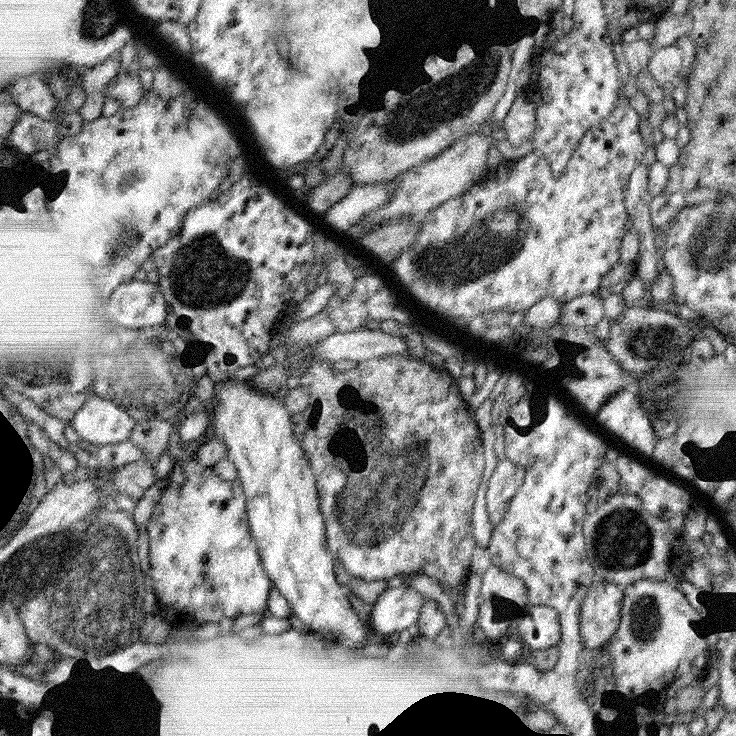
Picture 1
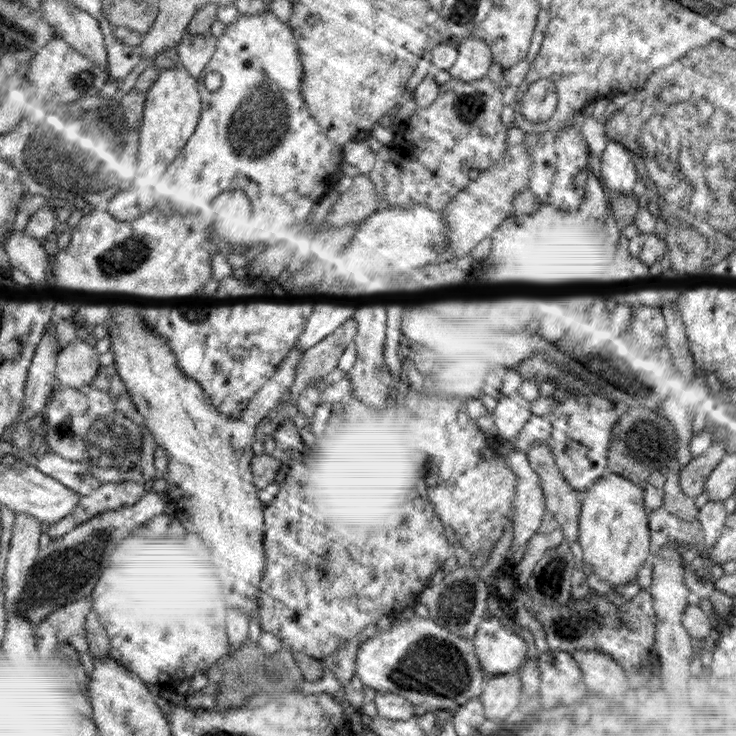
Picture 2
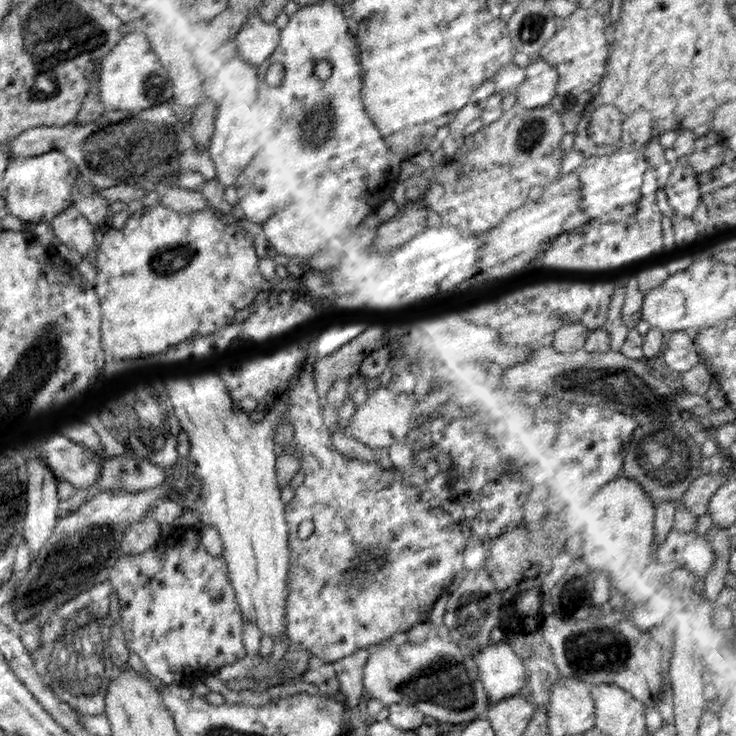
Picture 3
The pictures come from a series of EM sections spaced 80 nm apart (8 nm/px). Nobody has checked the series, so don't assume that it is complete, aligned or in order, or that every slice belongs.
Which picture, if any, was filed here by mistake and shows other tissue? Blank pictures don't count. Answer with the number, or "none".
none

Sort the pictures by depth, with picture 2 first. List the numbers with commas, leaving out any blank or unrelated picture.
2, 3, 1

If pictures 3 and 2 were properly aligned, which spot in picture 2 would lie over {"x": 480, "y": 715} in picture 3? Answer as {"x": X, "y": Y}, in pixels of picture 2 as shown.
{"x": 472, "y": 698}

